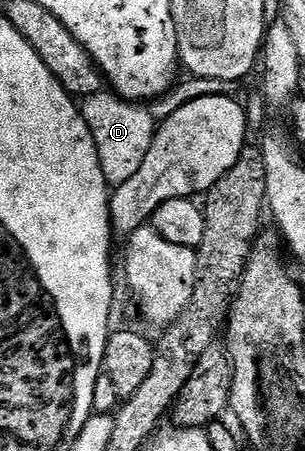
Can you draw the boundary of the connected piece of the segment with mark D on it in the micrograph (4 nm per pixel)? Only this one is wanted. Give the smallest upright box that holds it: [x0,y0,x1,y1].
[79,91,155,187]

